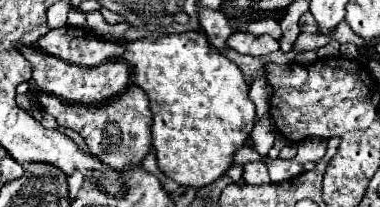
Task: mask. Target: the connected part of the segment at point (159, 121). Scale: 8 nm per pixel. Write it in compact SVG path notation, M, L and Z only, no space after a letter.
M185 32L171 34L161 40L135 40L125 46L123 56L133 66L135 82L145 90L153 112L153 148L157 154L159 170L181 186L201 188L221 178L233 164L233 156L247 144L255 126L255 104L249 98L249 86L231 60L217 54L203 34Z

